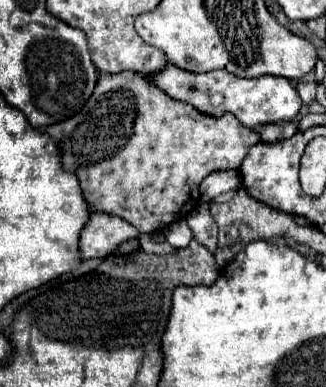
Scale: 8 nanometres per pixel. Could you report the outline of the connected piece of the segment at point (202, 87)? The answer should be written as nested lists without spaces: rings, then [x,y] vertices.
[[[170,63],[164,71],[156,73],[152,81],[170,97],[178,101],[186,101],[206,115],[220,117],[224,113],[234,113],[240,119],[240,123],[250,129],[262,129],[264,125],[280,123],[280,121],[294,121],[302,107],[302,99],[298,91],[290,85],[290,81],[272,75],[258,79],[238,79],[226,71],[210,71],[210,73],[194,75]]]

